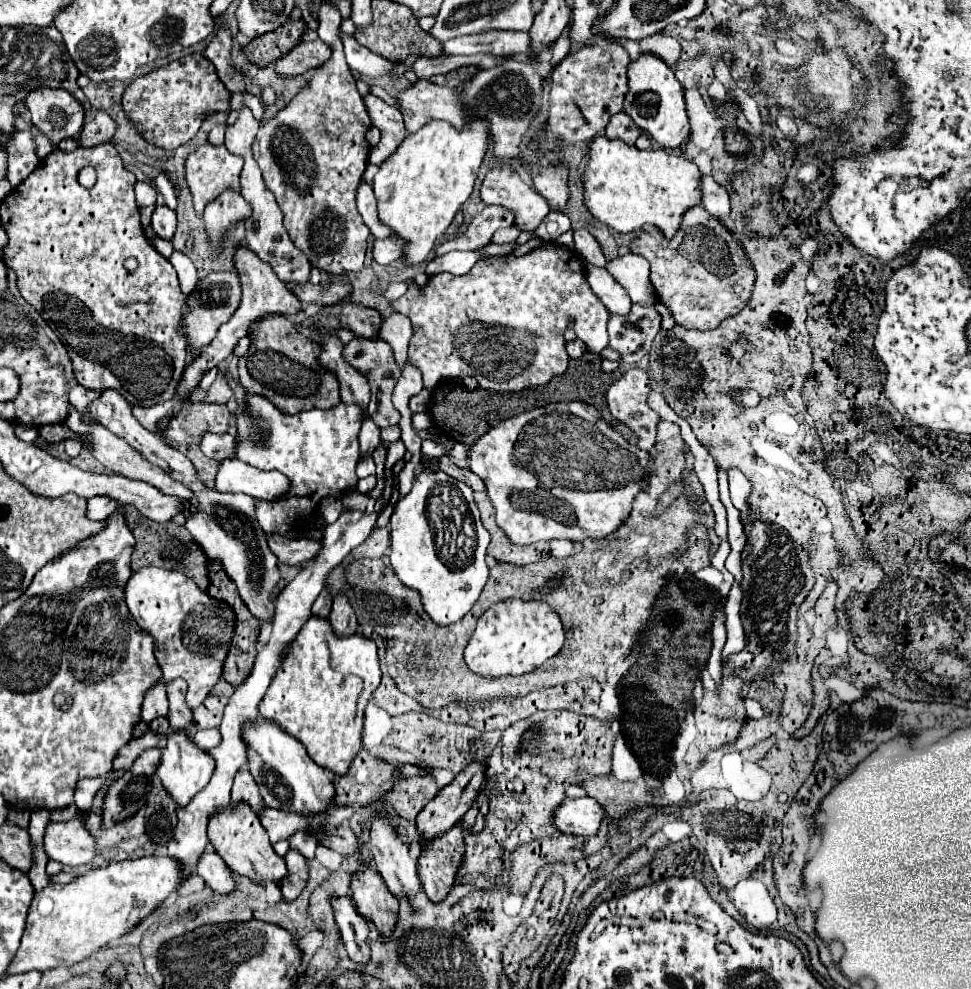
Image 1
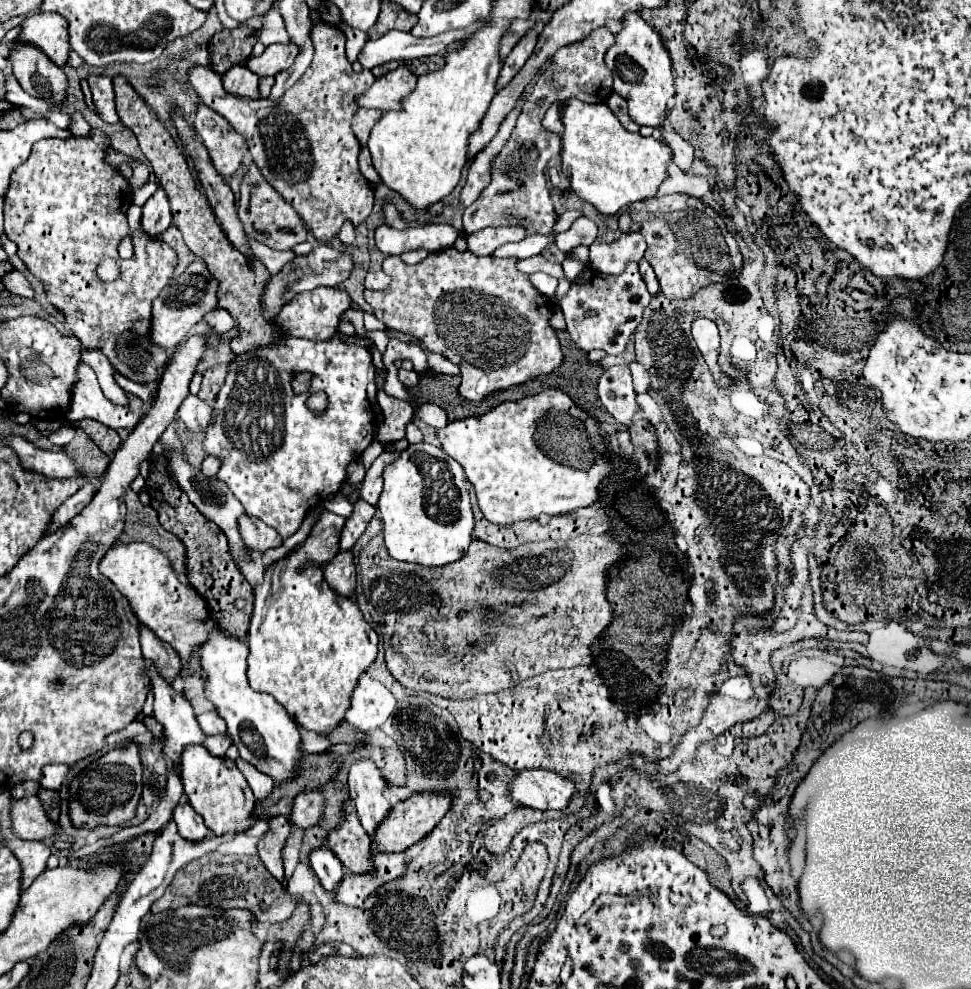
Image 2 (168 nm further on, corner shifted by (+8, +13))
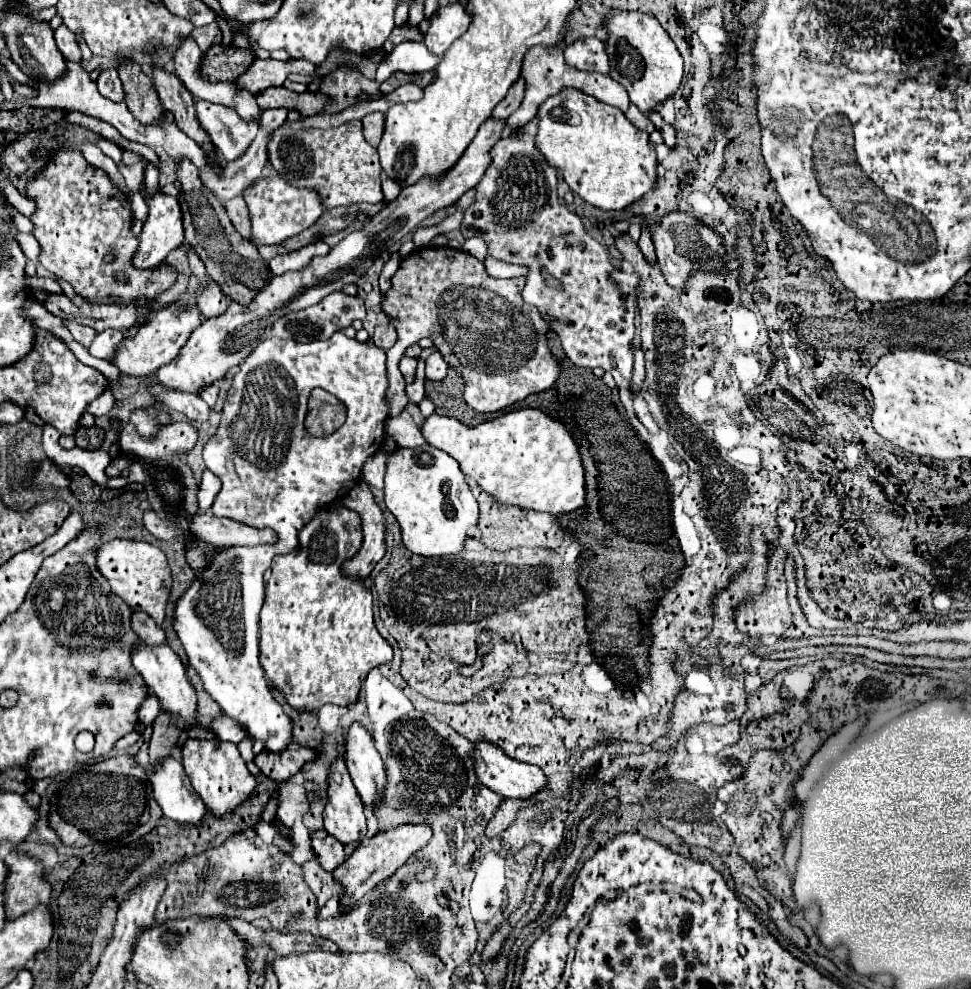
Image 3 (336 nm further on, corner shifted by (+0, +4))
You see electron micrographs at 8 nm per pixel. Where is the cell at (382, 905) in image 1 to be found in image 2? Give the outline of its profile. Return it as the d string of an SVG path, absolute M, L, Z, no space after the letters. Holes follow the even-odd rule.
M350 812L346 822L328 836L328 846L338 856L342 866L350 870L350 874L374 874L370 838L362 832L354 812Z

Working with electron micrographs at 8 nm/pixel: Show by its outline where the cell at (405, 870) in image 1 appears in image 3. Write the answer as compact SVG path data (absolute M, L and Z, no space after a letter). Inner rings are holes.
M352 723L346 735L346 767L364 805L380 803L386 785L384 763L374 747L372 735L362 723Z

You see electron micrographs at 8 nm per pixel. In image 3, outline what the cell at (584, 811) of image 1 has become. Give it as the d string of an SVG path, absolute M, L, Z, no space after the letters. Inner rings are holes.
M476 741L474 743L472 761L474 761L476 777L482 781L482 785L490 787L492 791L500 793L502 797L530 799L536 791L544 789L544 785L546 785L546 777L540 769L536 769L534 765L528 765L528 763L522 763L522 761L516 761L516 759L508 757L498 745L494 745L490 741Z

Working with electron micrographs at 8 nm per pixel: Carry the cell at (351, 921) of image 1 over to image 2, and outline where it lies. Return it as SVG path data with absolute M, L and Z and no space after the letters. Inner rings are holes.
M318 848L310 854L310 866L314 874L318 876L322 888L330 894L336 892L338 884L344 880L342 864L340 860L330 852L330 848Z

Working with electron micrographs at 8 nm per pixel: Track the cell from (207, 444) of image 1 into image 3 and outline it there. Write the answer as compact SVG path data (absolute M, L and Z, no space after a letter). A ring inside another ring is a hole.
M150 385L148 391L150 391L150 395L154 397L156 403L162 403L162 405L174 409L174 411L182 411L190 421L196 421L196 423L208 421L210 407L198 395L164 389L162 385Z

